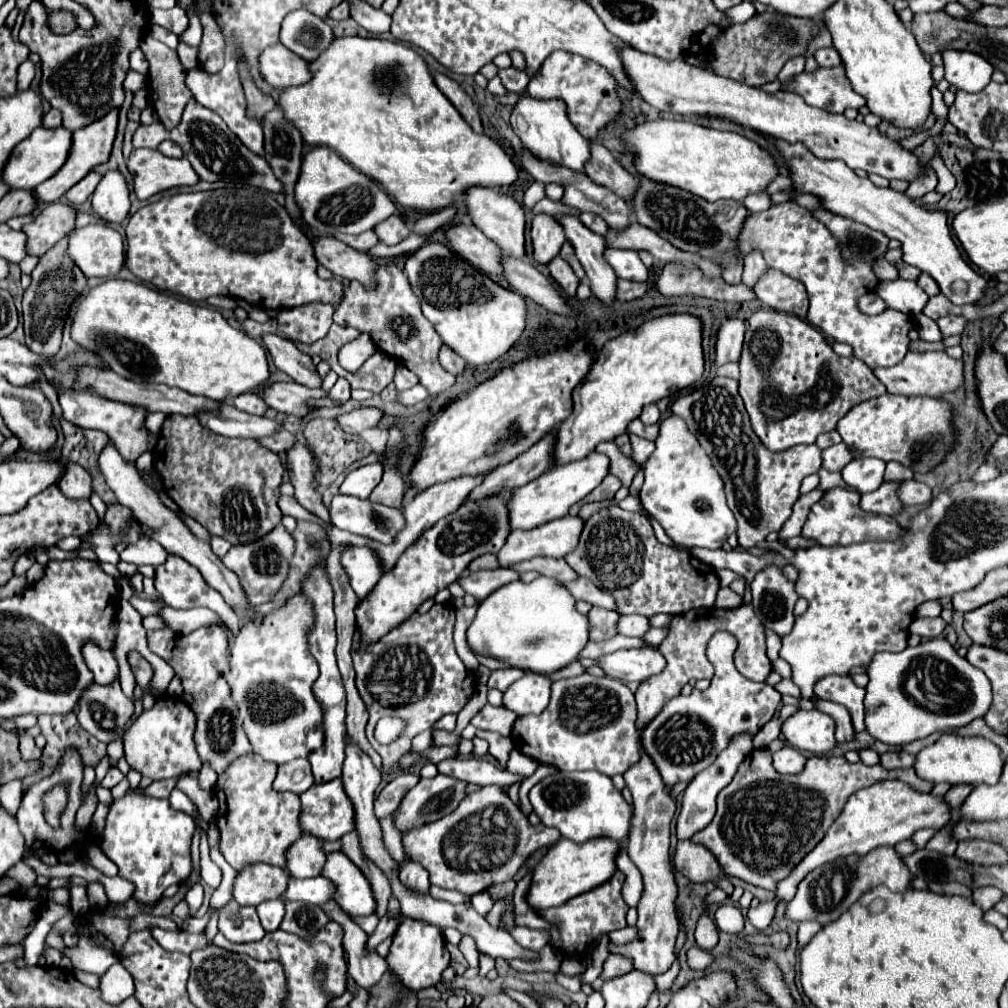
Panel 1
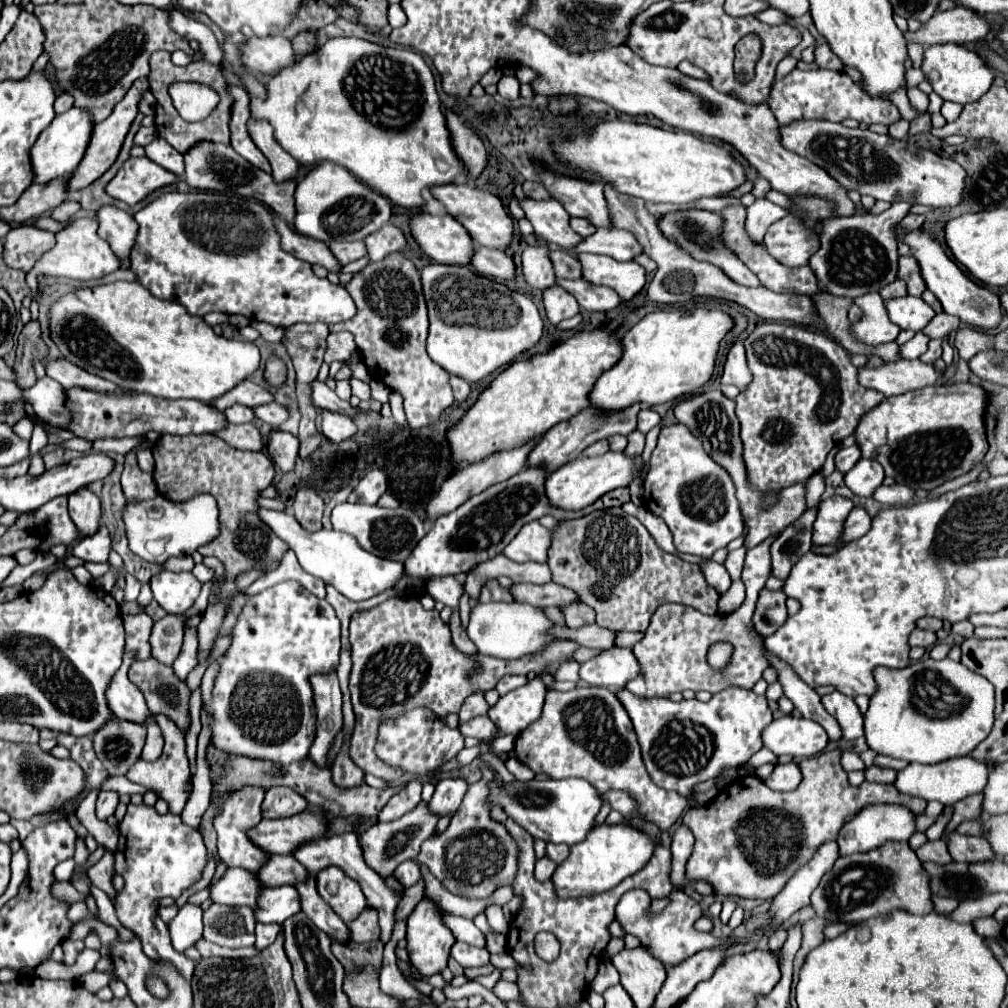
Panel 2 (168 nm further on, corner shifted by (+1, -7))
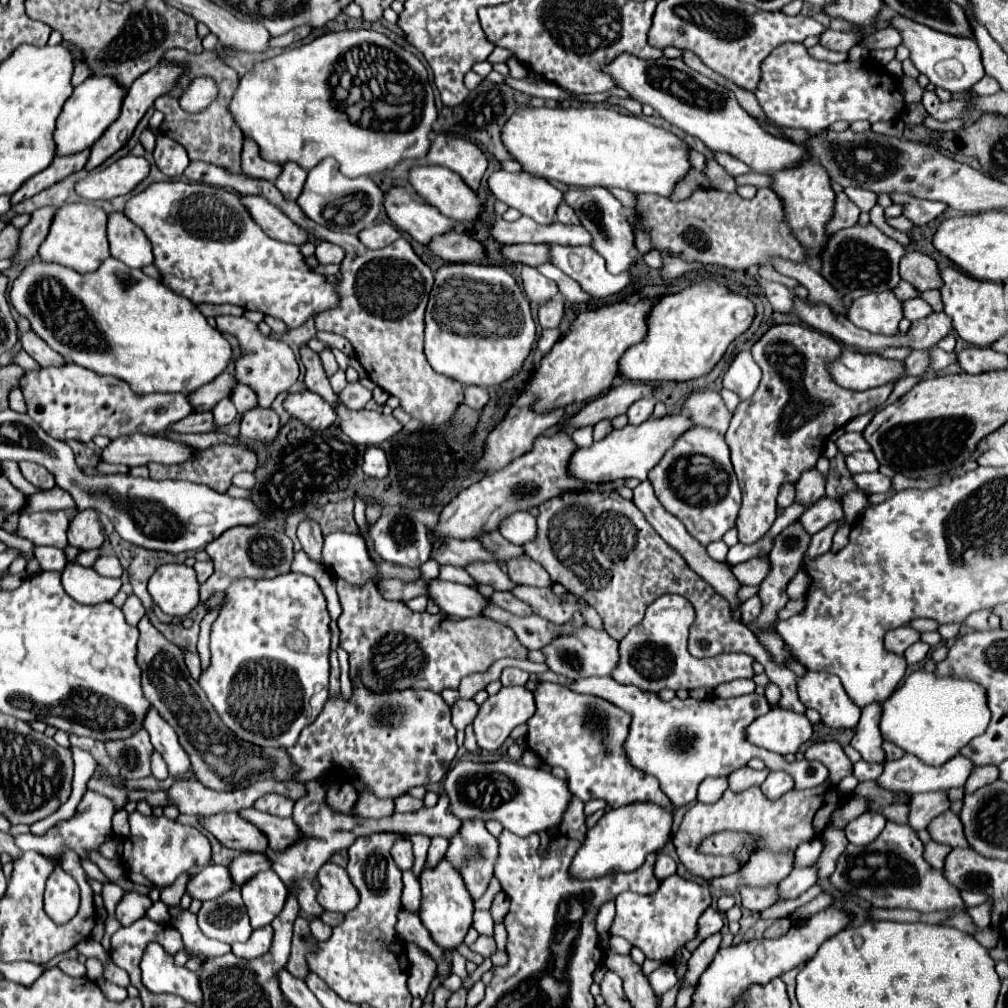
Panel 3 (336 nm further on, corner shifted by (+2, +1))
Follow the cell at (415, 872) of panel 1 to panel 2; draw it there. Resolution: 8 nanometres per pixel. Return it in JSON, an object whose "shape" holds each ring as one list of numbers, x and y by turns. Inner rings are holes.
{"shape":[[410,859,410,861,400,863,400,865,396,867,396,871,394,871,394,877,396,877,396,881,398,881,400,885,404,885,404,887,414,885,414,883,420,879,420,865,418,865,418,861,416,861,416,859]]}

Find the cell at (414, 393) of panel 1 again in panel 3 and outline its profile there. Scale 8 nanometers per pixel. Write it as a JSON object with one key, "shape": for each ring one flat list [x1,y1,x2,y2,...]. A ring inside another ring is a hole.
{"shape":[[235,385,231,401,235,403,239,413,245,413,247,409,255,409,257,407,257,395,247,385]]}

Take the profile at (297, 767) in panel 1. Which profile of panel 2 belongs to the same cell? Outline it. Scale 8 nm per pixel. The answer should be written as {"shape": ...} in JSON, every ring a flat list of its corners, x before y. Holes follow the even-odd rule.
{"shape":[[270,787,266,791,264,803,262,803,262,817,264,819,282,819,298,815,306,809,306,799,298,797,292,789,286,787]]}

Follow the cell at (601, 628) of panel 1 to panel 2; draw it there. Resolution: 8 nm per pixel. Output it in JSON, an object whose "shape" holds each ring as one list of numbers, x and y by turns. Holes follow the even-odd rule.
{"shape":[[572,601,568,605,562,605,560,607,562,615,564,615,564,621,570,629,578,629,582,625,588,625,588,623,594,623,594,609,590,609,586,603,582,601]]}

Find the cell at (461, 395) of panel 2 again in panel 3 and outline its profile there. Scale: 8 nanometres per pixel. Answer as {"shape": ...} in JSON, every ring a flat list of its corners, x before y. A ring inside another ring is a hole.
{"shape":[[477,385,463,387,463,395,465,395,465,403,467,403,469,407,477,409,477,411,479,411,479,409,487,403,487,399,489,399,487,389,485,389,485,387,477,387]]}

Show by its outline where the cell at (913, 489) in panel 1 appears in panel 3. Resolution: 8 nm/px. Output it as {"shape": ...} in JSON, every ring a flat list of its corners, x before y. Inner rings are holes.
{"shape":[[879,471,875,473,859,473,859,475,853,475,855,483,859,485,859,489,863,489,865,493,885,493,893,487,891,479]]}

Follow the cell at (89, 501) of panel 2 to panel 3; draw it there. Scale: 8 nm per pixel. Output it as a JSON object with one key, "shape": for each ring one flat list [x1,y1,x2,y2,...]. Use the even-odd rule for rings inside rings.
{"shape":[[79,509,71,519,67,535,69,535,69,545,79,547,83,551,101,547,105,541,99,515,93,513,93,509]]}

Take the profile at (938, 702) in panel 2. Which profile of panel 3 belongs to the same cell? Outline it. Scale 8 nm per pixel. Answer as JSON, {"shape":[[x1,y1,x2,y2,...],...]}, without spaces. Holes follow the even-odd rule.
{"shape":[[913,671,897,691,881,703,879,731,885,741,919,757,927,765,943,765,973,737,985,733,991,713,981,685,961,677,935,677,933,671]]}

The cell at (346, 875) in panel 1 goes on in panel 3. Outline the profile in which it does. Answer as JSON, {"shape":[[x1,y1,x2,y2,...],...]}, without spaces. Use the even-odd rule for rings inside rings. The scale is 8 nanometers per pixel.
{"shape":[[327,861,317,873,317,881,321,885,317,901,321,903,321,907,325,907,325,911,345,909,339,913,349,913,357,907,359,893,355,885,349,881,349,875,343,867]]}

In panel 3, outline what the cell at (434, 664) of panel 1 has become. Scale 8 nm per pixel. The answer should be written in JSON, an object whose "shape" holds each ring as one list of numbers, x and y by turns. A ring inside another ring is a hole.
{"shape":[[337,579,337,593,339,593,339,601,341,601,341,617,337,619,339,623,339,629,341,629,341,649,345,649,349,653,349,677,353,681,353,685,361,683,365,685,365,689,369,689,371,693,397,693,397,691,405,691,405,689,429,689,433,693,441,693,443,689,459,689,459,683,463,677,467,675,473,675,473,673,483,673,487,671,497,659,503,659,503,657,515,657,515,659,527,659,529,655,529,649,525,649,519,641,517,641,517,635,507,627,507,625,501,625,497,621,491,621,491,619,485,619,485,617,477,617,477,619,453,619,453,617,447,617,443,613,437,613,437,615,429,615,427,611,423,613,415,613,411,611,403,601,387,601,379,595,377,587,375,585,363,585,363,587,355,587,355,585,349,585,341,579]]}

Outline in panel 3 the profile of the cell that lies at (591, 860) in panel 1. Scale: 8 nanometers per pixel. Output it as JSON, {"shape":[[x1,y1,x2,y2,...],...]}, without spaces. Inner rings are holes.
{"shape":[[633,803,629,807,611,809,597,821,595,827,585,833,583,845,573,857,569,871,577,879,593,879,617,871,639,869,649,853,659,851,667,843,671,821,673,813,655,803]]}

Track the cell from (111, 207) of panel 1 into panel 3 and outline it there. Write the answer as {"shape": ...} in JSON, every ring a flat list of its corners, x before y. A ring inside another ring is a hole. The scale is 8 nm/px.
{"shape":[[109,213,107,223,111,255,129,267,145,267,153,263,151,243,145,233,125,217,125,213]]}

